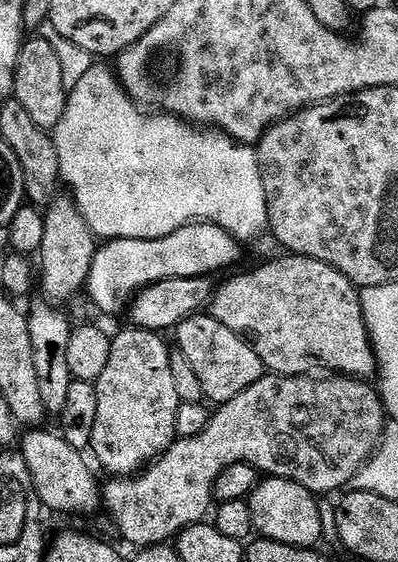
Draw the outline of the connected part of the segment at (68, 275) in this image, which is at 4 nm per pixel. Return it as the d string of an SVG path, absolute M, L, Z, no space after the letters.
M67 194L56 195L51 201L44 213L44 222L44 237L39 251L39 287L41 286L49 301L61 304L86 287L93 258L99 249L97 238L81 216L72 197Z

